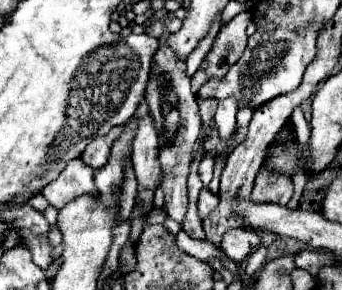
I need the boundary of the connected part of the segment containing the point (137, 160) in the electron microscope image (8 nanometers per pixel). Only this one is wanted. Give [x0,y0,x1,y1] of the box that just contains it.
[132,104,162,192]

